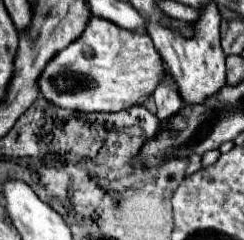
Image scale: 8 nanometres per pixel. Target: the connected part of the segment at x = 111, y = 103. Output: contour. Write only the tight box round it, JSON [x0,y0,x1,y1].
[39,16,165,112]

